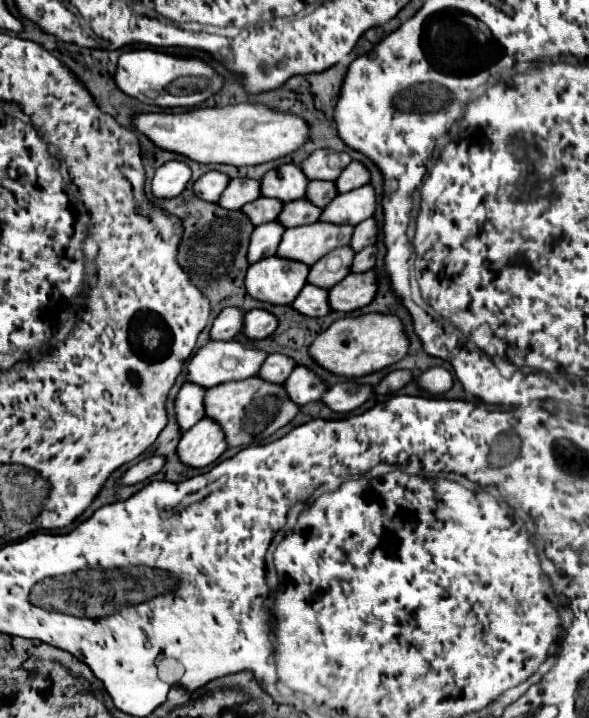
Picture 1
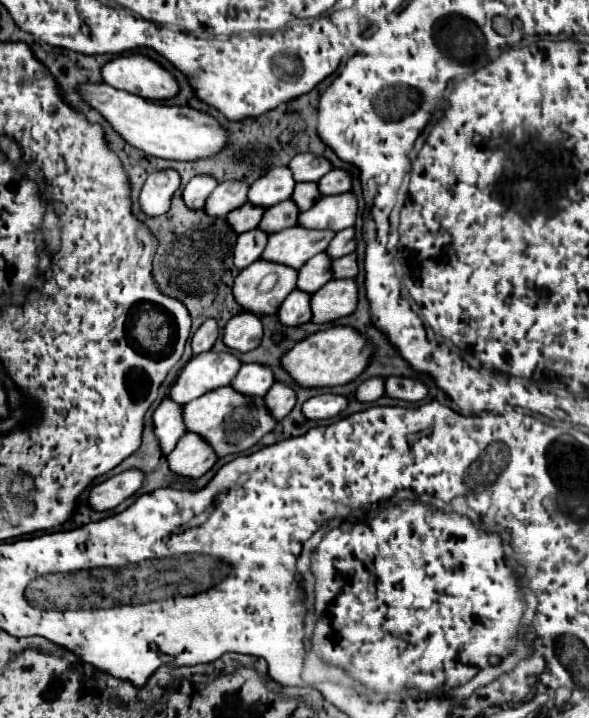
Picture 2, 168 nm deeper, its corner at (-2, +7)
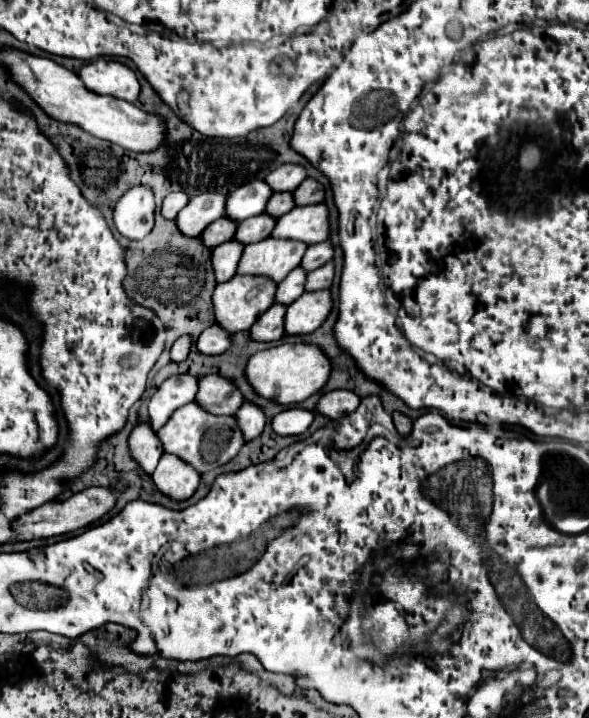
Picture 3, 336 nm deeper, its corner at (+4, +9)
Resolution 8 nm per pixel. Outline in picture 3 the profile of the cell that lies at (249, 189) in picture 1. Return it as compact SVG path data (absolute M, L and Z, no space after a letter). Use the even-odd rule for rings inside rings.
M202 193L188 201L188 205L176 215L176 227L186 237L198 237L212 221L224 215L226 197L220 193Z

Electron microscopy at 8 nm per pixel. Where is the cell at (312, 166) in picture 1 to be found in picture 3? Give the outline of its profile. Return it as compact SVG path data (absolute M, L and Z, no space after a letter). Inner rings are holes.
M282 165L280 169L274 169L272 173L268 173L268 177L264 177L264 181L270 185L274 193L292 193L304 179L306 171L300 165Z

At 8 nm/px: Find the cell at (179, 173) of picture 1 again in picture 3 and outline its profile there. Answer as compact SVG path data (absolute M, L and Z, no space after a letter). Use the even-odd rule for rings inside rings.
M144 185L126 191L114 207L114 225L118 233L130 241L144 239L154 225L152 191Z

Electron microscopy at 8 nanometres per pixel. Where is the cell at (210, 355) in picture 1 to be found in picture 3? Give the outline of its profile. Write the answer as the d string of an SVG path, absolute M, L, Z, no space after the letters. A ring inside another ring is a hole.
M188 373L166 379L148 403L148 419L150 419L148 423L152 431L158 431L176 409L180 409L186 403L192 403L196 387L198 379Z

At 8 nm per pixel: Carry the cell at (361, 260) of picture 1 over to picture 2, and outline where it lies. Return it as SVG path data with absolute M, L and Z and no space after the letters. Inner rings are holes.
M356 253L344 255L342 259L334 259L332 271L334 271L334 277L336 279L356 277L356 273L358 273L358 257L356 257Z

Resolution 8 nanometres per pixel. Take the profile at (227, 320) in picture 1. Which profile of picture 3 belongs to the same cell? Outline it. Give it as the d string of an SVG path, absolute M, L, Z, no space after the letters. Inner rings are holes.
M180 337L180 339L176 339L176 341L174 341L174 345L172 345L172 349L170 349L170 359L172 359L174 363L184 361L184 359L188 357L190 345L192 345L190 337Z

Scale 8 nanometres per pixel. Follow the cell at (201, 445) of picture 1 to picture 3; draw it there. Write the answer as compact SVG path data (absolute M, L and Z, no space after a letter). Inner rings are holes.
M162 455L156 471L152 473L152 481L160 493L164 493L172 501L186 501L194 495L200 475L180 461L174 455Z

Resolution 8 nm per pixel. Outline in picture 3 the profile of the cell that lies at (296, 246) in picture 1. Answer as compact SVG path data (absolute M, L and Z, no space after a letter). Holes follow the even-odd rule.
M268 237L264 241L244 247L238 263L238 275L260 275L280 283L302 261L308 245L300 241L280 241Z

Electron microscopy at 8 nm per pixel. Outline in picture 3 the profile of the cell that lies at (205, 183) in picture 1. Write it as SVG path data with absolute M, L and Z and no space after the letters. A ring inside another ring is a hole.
M168 193L168 197L164 197L162 201L162 215L164 219L174 219L176 213L188 203L188 195L186 193Z

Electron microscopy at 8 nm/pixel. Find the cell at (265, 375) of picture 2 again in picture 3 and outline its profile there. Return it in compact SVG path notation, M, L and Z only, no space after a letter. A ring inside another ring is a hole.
M208 375L198 381L196 403L212 415L234 415L242 405L240 391L220 375Z

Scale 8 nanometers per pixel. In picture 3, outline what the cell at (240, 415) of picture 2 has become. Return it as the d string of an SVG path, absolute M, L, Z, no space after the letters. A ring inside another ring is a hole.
M194 401L172 413L168 423L158 431L158 439L162 443L164 453L180 457L184 463L192 465L200 475L232 461L240 447L244 445L242 433L238 431L234 417L210 415Z

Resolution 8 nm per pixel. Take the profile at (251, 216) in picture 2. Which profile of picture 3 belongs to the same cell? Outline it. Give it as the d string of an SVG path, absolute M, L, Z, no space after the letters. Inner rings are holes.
M220 217L200 233L200 239L204 241L204 245L208 245L208 249L214 249L224 241L230 241L234 233L236 233L236 223L228 217Z

